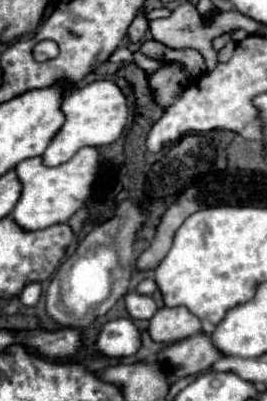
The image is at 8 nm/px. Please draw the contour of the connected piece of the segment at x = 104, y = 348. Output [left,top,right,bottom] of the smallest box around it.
[93,319,141,357]

